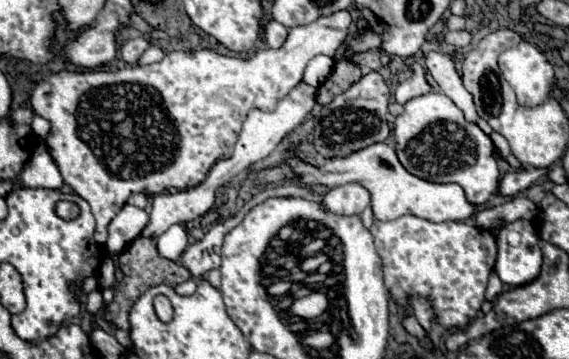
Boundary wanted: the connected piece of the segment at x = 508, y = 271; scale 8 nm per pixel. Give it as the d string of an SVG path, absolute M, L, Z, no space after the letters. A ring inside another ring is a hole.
M516 220L506 224L498 236L498 258L496 272L508 286L520 286L532 282L542 266L542 252L538 248L538 234L534 224L528 220ZM516 230L520 234L520 244L512 246L508 242L508 232Z

